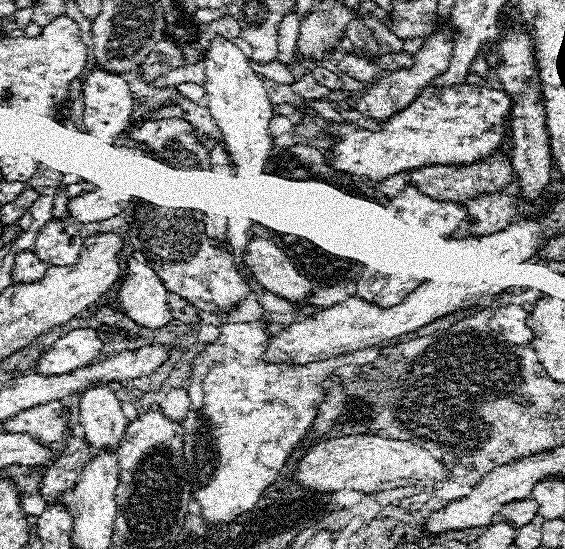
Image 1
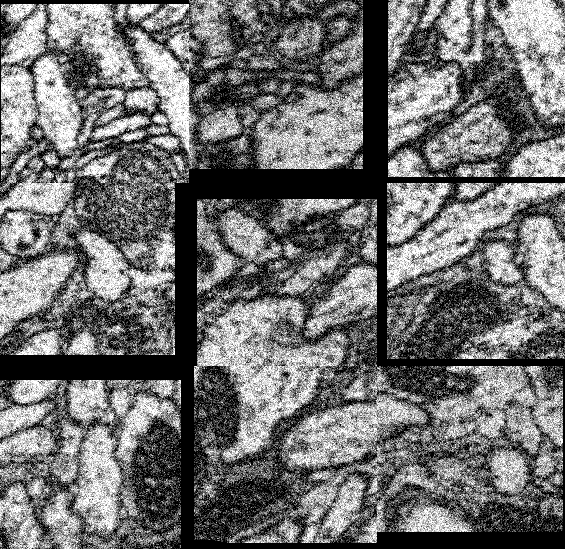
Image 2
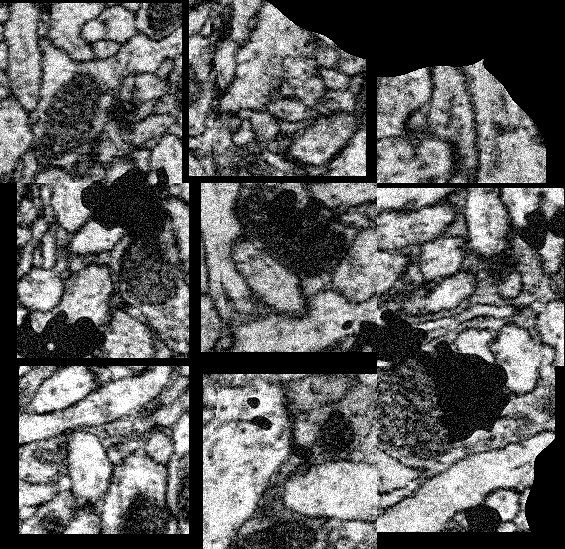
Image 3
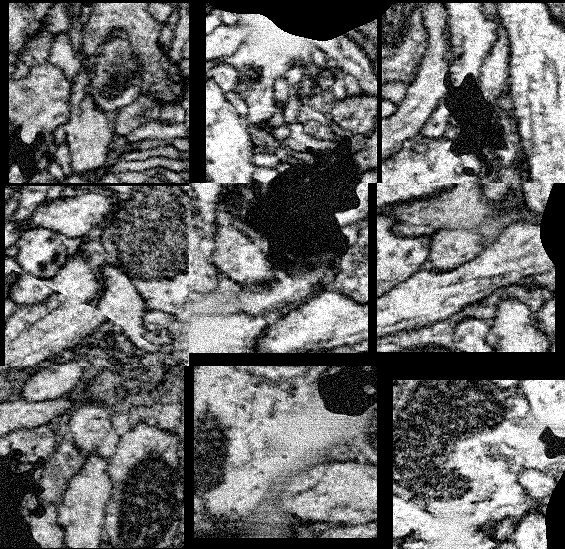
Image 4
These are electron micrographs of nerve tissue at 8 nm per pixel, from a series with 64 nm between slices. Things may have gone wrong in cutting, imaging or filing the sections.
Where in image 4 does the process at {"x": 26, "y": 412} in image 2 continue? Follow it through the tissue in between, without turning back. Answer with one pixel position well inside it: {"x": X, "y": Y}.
{"x": 6, "y": 417}

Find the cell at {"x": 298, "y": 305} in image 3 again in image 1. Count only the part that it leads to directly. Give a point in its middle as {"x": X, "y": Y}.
{"x": 270, "y": 268}

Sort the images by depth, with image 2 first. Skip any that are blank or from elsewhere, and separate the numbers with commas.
2, 4, 1, 3

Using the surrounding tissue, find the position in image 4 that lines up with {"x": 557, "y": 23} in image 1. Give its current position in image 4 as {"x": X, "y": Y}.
{"x": 544, "y": 78}

